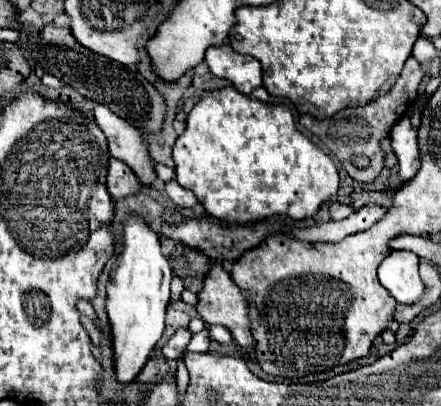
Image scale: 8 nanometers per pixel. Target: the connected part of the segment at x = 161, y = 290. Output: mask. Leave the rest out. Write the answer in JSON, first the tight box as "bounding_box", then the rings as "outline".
{"bounding_box":[106,216,172,384],"outline":[[[128,216],[124,220],[124,250],[118,258],[118,266],[110,274],[106,284],[106,312],[112,332],[112,352],[114,370],[120,384],[132,382],[156,348],[156,342],[164,332],[164,316],[170,300],[170,280],[172,268],[168,258],[162,254],[158,234],[148,228],[148,224],[138,216]]]}

